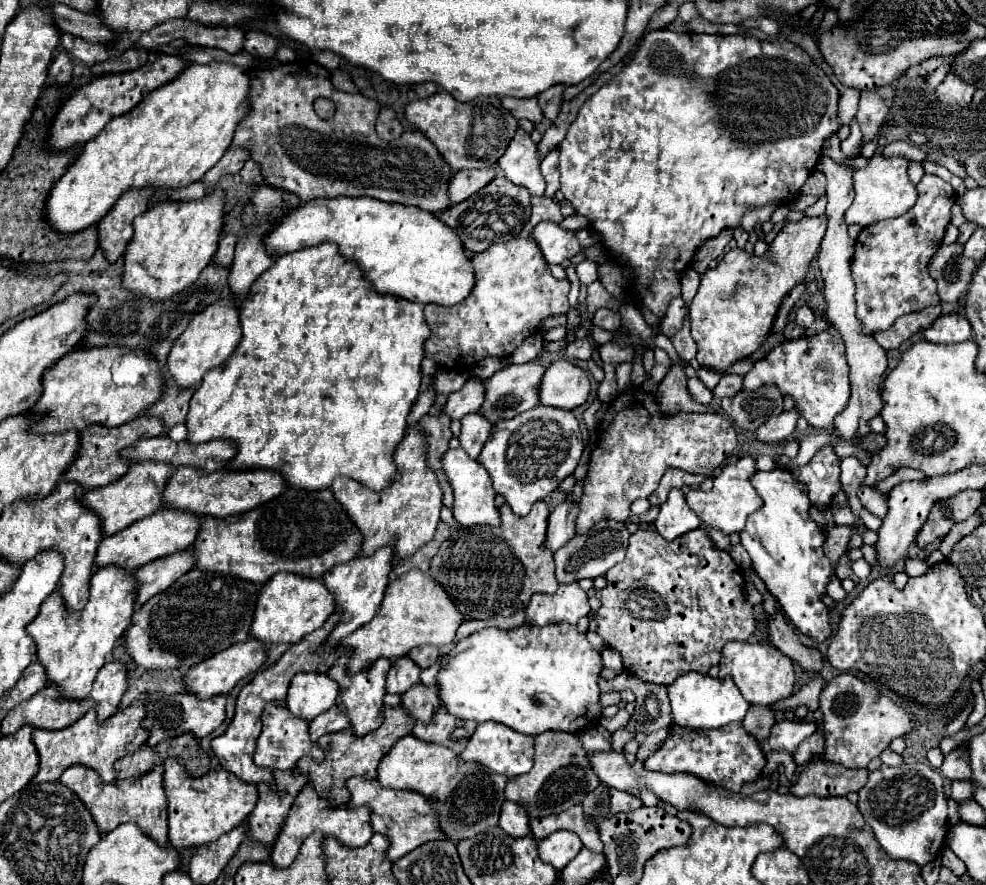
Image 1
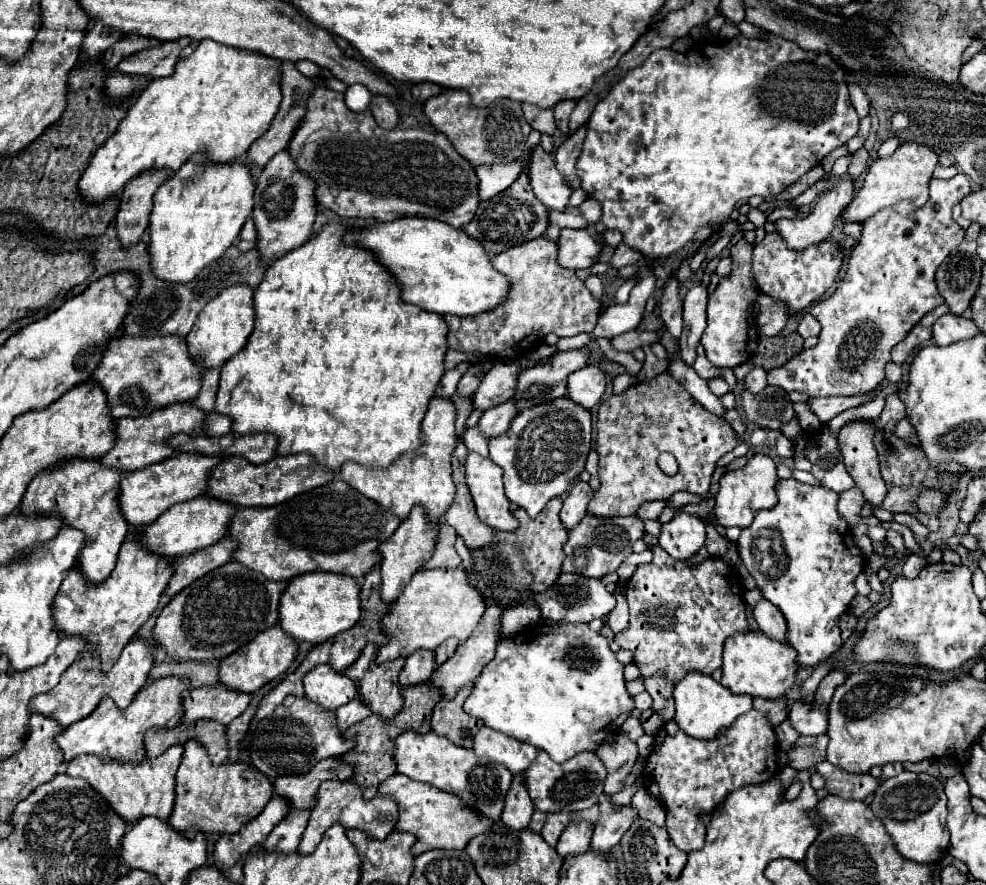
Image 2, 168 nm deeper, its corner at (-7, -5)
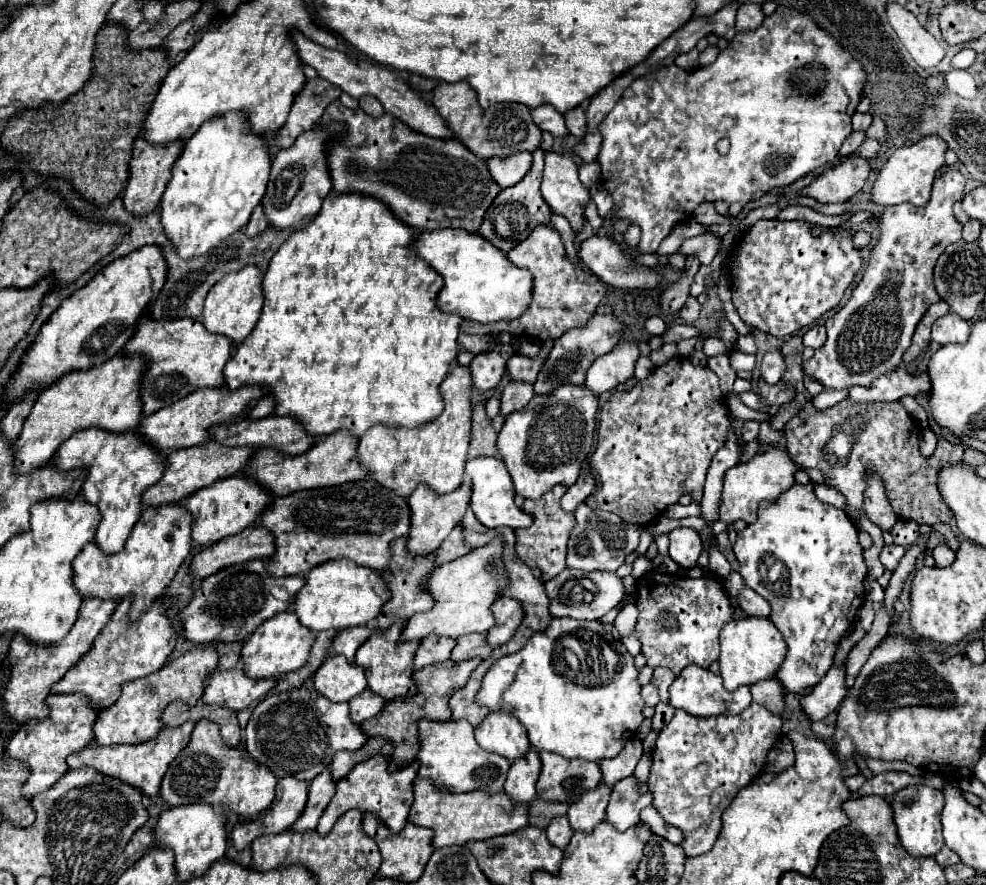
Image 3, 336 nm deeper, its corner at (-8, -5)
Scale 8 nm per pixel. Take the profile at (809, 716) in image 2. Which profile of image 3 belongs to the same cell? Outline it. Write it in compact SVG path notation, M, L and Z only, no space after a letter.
M844 663L834 665L826 677L812 689L810 695L802 697L802 709L812 721L820 721L826 715L834 713L838 705L844 701L848 687L846 687L846 669Z

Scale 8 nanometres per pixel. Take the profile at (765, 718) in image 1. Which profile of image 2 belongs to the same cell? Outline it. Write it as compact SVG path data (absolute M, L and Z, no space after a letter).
M785 697L775 699L775 701L753 699L753 703L755 703L755 709L767 717L771 727L777 727L779 723L783 723L787 719L787 701L785 701Z

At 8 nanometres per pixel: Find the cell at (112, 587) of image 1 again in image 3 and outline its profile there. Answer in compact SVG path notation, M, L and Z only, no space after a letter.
M162 505L162 509L144 509L120 553L102 553L98 545L88 543L74 559L74 585L82 597L128 597L134 593L130 617L136 621L156 597L164 593L172 577L192 549L190 537L192 513L182 505Z

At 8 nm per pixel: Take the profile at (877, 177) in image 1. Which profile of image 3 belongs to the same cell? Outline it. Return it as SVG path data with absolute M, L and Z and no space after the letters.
M934 135L922 137L910 147L896 149L894 155L886 161L886 165L878 173L878 179L872 187L872 201L876 205L898 205L898 203L926 205L926 201L930 199L930 189L936 171L944 165L944 153L946 153L946 143Z

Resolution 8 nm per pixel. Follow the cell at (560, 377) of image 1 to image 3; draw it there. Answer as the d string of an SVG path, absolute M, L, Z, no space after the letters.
M630 341L618 343L610 353L602 355L592 363L584 385L596 395L616 389L620 383L634 377L634 365L638 357L640 357L640 349L636 343Z

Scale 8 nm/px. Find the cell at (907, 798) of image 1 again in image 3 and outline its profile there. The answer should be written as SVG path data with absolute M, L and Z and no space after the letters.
M912 785L894 793L892 809L894 809L896 827L898 827L898 837L910 855L934 857L944 847L942 823L940 823L942 807L944 807L944 795L938 789L932 789L928 785Z

